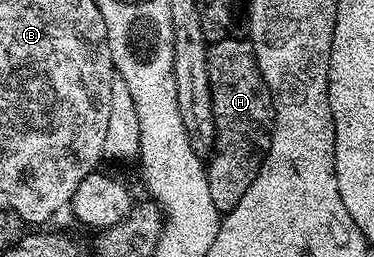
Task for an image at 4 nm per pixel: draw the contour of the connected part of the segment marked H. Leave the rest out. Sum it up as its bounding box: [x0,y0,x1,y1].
[206,34,276,214]

